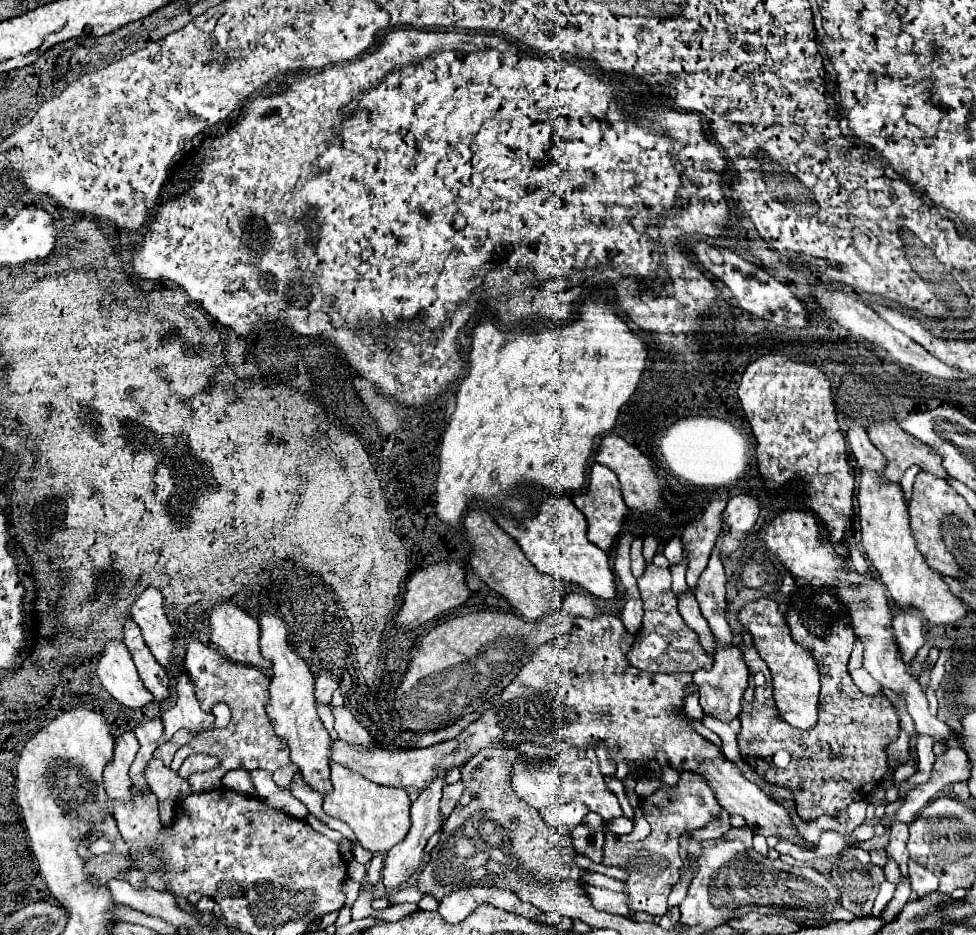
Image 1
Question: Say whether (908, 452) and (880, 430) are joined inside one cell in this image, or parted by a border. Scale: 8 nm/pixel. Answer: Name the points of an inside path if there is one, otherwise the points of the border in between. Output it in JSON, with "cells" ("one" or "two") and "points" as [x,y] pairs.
{"cells":"one","points":[[896,447]]}

